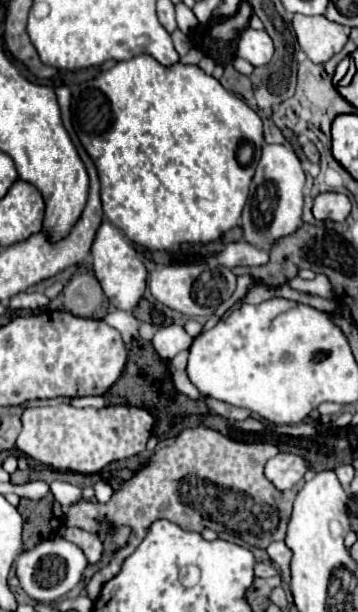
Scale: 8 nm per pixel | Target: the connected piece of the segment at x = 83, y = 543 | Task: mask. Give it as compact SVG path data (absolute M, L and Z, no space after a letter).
M67 526L65 532L63 532L63 538L65 540L71 540L73 544L77 544L83 554L87 556L87 562L89 564L97 564L101 560L101 554L103 554L103 544L99 540L97 534L91 534L91 532L85 532L81 528L73 528L73 526Z

